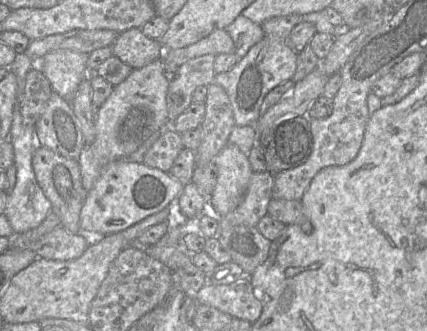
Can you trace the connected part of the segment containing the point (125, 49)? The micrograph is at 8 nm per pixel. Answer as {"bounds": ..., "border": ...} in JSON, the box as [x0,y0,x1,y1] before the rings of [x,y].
{"bounds":[110,27,164,69],"border":[[[137,27],[120,32],[110,47],[113,56],[133,69],[162,58],[164,52],[158,40],[145,36]]]}

